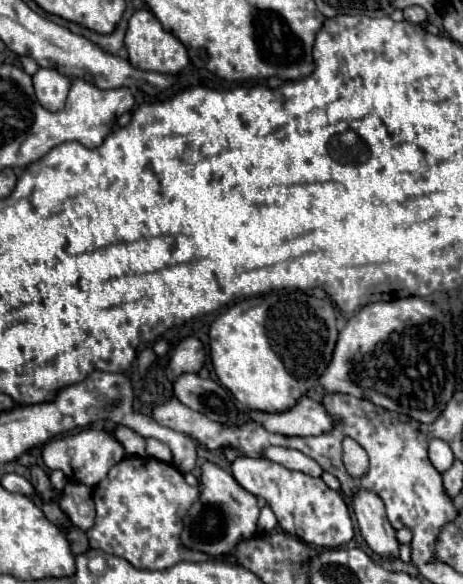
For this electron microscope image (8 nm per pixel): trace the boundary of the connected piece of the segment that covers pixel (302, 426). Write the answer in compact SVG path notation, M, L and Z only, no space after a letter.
M301 397L295 407L277 413L263 413L263 411L249 411L251 419L265 427L271 433L287 435L287 437L307 437L307 435L321 435L333 427L333 419L325 413L323 405Z

